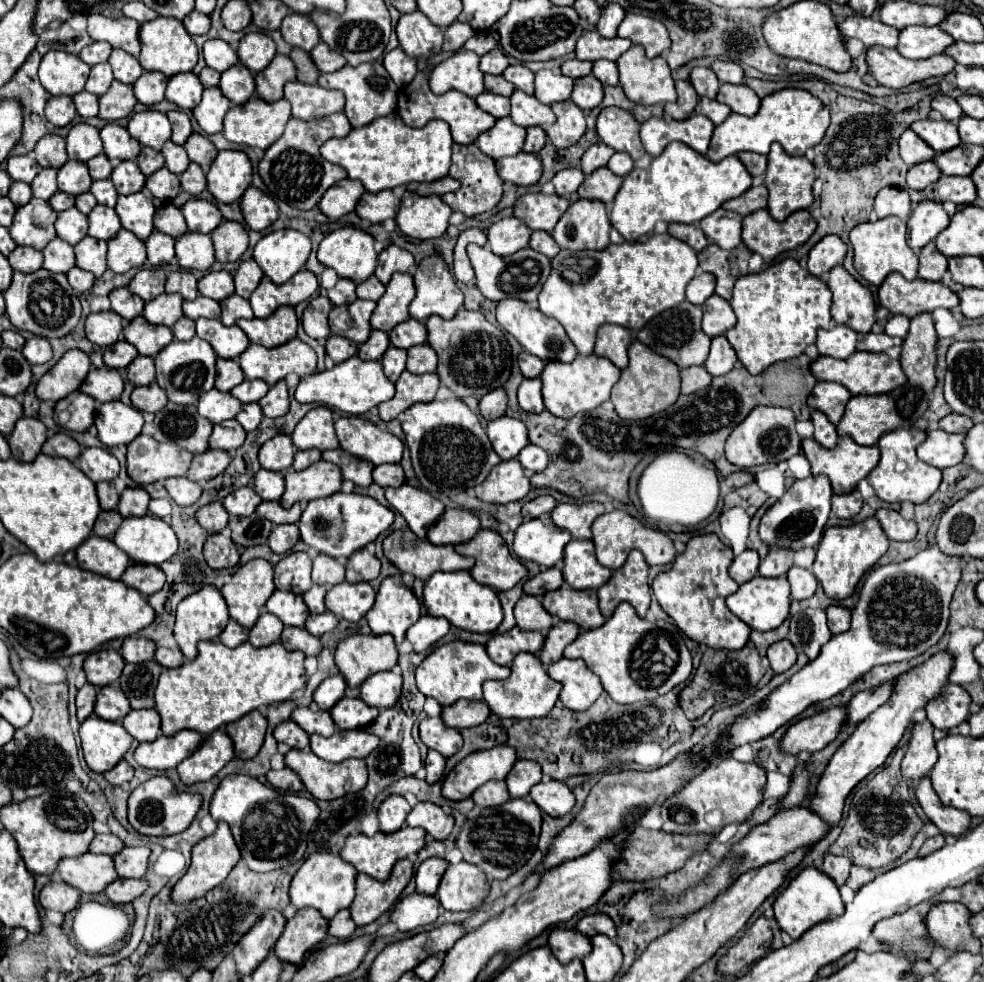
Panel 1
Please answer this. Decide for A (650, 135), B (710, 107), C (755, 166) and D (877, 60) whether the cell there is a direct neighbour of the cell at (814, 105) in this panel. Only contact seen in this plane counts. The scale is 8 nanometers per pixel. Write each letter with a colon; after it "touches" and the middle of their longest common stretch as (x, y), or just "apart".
A: touches (710, 139)
B: touches (723, 120)
C: touches (752, 151)
D: apart

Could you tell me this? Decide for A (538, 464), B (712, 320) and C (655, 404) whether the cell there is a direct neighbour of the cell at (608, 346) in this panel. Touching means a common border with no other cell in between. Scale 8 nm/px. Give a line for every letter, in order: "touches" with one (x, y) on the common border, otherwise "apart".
A: apart
B: apart
C: touches (628, 356)

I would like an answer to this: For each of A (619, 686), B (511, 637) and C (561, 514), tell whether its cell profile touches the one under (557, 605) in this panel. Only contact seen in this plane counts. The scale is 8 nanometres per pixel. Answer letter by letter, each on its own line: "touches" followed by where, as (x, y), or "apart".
A: touches (594, 627)
B: apart
C: apart

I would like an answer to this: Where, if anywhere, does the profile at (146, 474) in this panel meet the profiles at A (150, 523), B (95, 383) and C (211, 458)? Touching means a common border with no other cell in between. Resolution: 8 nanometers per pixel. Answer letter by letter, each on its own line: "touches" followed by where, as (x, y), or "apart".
A: apart
B: apart
C: touches (190, 465)

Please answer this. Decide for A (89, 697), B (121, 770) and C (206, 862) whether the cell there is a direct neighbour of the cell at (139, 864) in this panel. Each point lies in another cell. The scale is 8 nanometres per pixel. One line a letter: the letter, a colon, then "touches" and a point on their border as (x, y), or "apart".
A: apart
B: apart
C: apart

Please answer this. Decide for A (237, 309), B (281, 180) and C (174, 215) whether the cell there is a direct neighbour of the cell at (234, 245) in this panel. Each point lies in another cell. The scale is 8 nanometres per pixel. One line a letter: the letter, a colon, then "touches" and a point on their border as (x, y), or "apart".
A: apart
B: apart
C: apart

